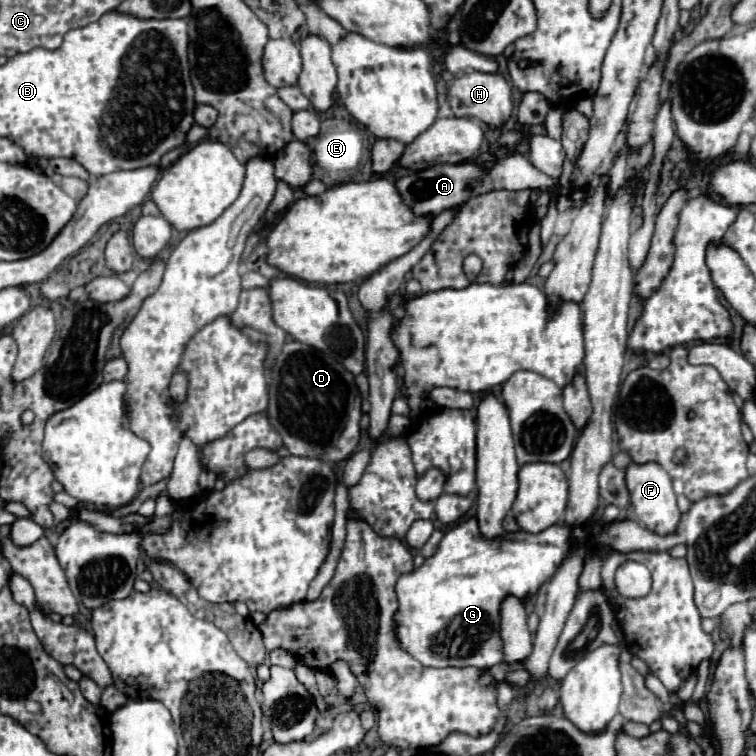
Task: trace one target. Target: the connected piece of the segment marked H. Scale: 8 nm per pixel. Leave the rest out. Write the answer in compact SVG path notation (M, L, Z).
M470 72L452 82L448 92L448 102L452 106L454 116L464 118L478 118L490 128L500 128L512 114L512 100L510 100L510 86L500 74L484 74L484 72Z

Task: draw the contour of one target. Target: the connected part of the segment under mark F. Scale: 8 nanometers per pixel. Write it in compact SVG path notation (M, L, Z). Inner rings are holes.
M630 462L626 468L626 486L630 488L630 504L640 524L644 524L648 530L656 534L670 534L676 530L680 522L680 510L676 506L676 494L672 490L672 480L660 464Z

